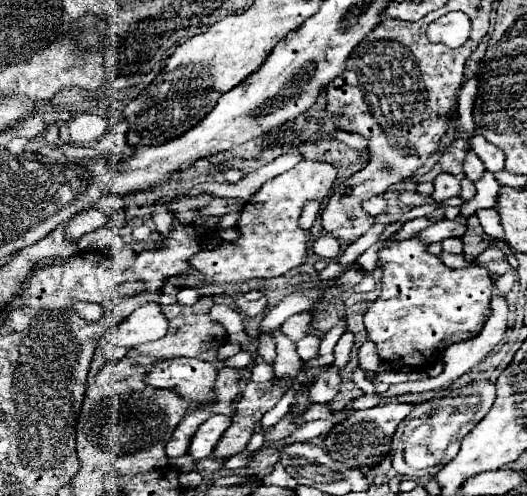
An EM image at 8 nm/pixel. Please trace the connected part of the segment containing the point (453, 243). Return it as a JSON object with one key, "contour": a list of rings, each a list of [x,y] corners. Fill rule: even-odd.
{"contour":[[[459,237],[443,239],[443,241],[441,241],[441,247],[443,247],[443,251],[447,251],[447,253],[463,253],[463,241],[461,241]]]}

